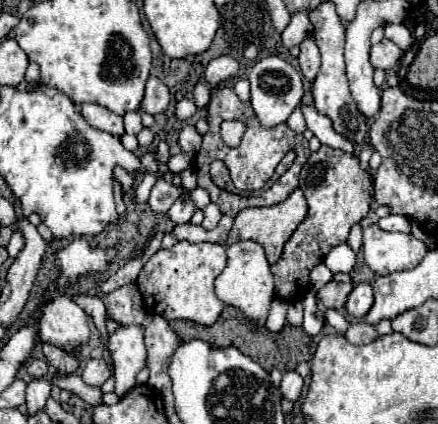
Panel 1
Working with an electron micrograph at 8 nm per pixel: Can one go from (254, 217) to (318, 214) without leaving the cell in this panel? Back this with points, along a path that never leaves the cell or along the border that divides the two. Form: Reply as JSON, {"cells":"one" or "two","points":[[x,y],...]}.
{"cells":"two","points":[[280,256],[283,253],[285,242],[291,237],[297,226],[303,222],[305,216],[307,216],[308,206],[305,193],[298,187]]}

